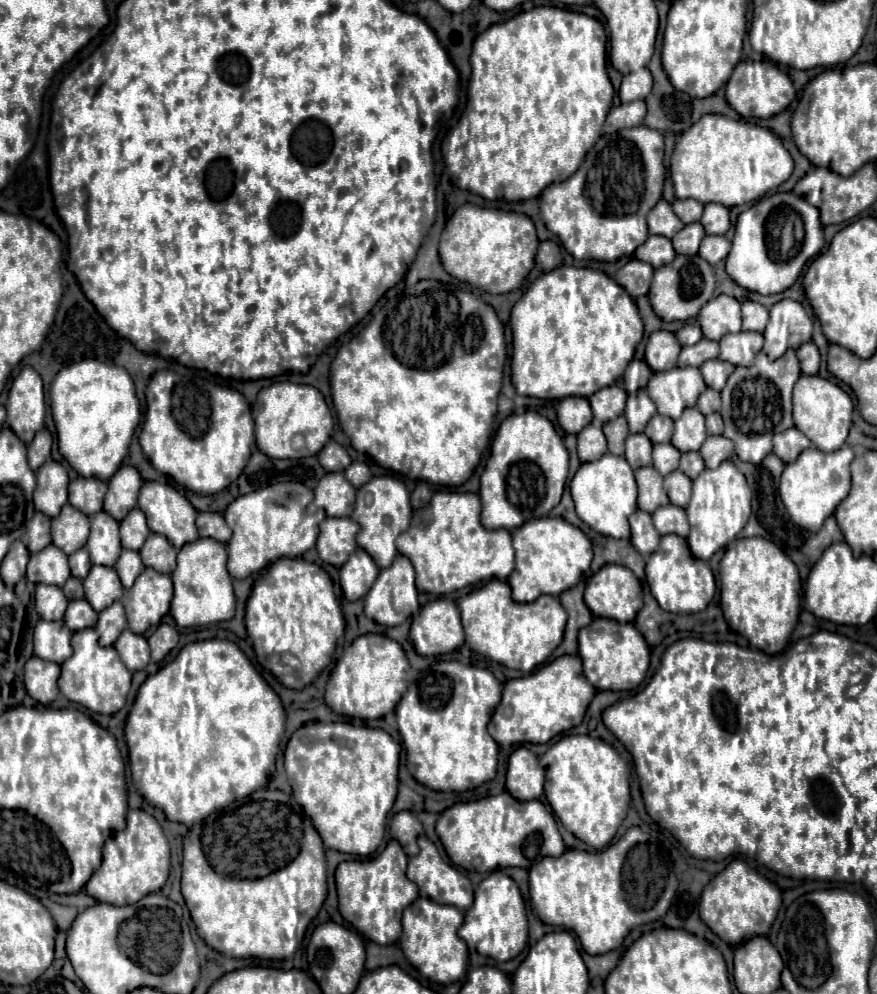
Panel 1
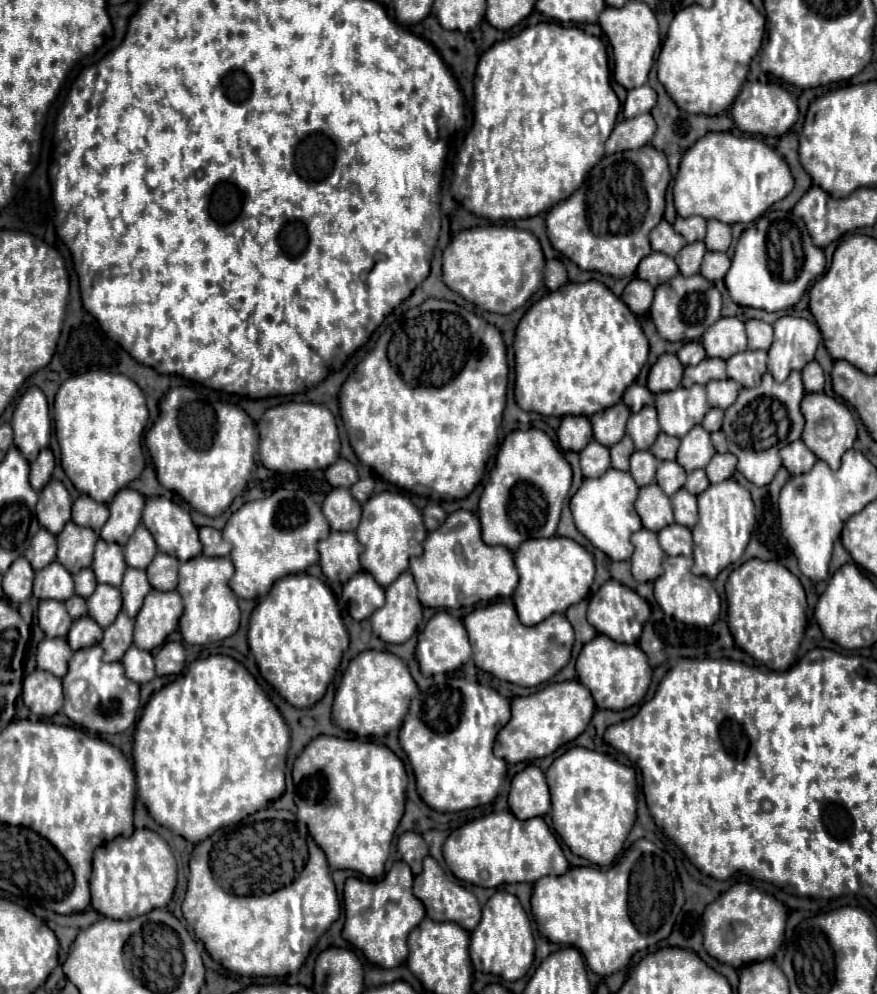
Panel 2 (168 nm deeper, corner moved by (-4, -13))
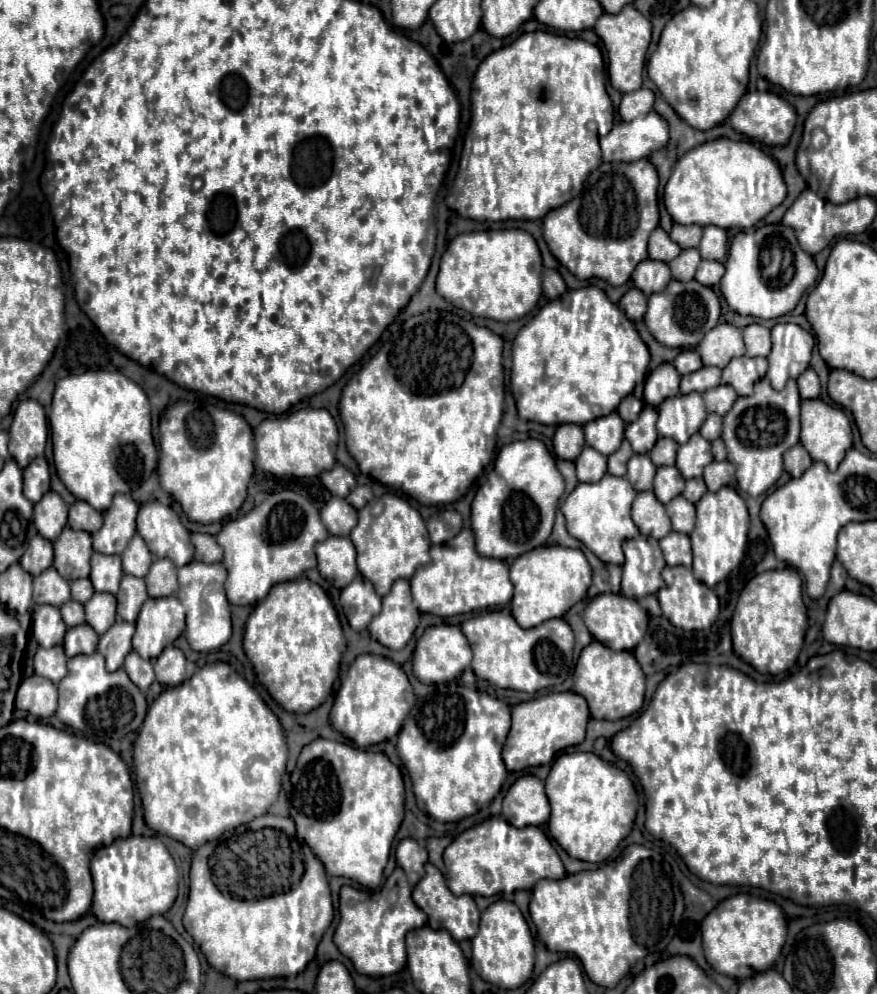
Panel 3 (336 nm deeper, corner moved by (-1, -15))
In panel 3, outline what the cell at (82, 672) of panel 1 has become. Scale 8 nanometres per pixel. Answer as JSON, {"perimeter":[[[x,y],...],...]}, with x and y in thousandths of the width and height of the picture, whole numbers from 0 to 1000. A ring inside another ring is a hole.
{"perimeter":[[[113,657],[81,661],[76,673],[76,681],[67,687],[67,713],[63,717],[74,729],[99,737],[104,743],[122,743],[129,737],[131,743],[136,743],[161,731],[168,717],[168,705],[140,673],[124,677],[120,673],[120,663]]]}

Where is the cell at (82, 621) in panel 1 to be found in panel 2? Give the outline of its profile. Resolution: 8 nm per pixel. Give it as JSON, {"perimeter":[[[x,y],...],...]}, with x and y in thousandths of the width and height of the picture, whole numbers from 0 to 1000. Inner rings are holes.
{"perimeter":[[[91,621],[82,627],[78,635],[78,649],[87,655],[114,647],[114,641],[116,641],[116,631],[103,621]]]}

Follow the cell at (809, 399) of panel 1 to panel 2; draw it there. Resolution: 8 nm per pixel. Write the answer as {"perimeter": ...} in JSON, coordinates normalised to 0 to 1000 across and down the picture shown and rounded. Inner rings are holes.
{"perimeter":[[[919,395],[912,405],[912,413],[919,422],[914,444],[921,448],[921,452],[926,452],[926,456],[933,462],[942,464],[946,468],[946,472],[956,472],[960,458],[967,452],[971,452],[971,448],[976,444],[976,424],[974,424],[969,411],[962,405],[953,403],[951,399],[944,399],[942,395]]]}

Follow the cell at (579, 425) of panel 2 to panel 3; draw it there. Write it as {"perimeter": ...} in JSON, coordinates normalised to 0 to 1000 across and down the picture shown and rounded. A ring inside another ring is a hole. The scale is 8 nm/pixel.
{"perimeter":[[[637,428],[631,440],[631,452],[637,462],[656,464],[658,458],[665,454],[667,438],[662,438],[660,428]]]}

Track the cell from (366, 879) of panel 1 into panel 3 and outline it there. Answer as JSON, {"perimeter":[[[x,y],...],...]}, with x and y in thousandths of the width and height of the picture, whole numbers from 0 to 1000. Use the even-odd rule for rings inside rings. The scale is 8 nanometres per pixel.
{"perimeter":[[[453,872],[441,890],[434,896],[412,896],[405,892],[389,892],[387,898],[387,931],[380,941],[380,949],[387,957],[400,965],[409,981],[437,983],[457,977],[464,969],[462,941],[469,935],[487,931],[487,921],[469,904],[469,890],[464,888],[462,876]]]}

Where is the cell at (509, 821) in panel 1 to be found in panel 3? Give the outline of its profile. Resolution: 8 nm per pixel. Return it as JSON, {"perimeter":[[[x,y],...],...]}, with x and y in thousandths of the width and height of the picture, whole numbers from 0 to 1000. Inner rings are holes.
{"perimeter":[[[560,822],[551,826],[548,830],[542,830],[525,838],[523,842],[507,854],[505,864],[510,872],[510,890],[519,900],[535,898],[535,900],[560,902],[567,898],[585,898],[594,894],[605,896],[615,884],[642,884],[644,882],[644,872],[635,856],[631,854],[631,850],[626,848],[626,844],[615,832],[596,832],[596,834],[580,832],[580,828],[576,828],[576,824],[571,822]]]}

